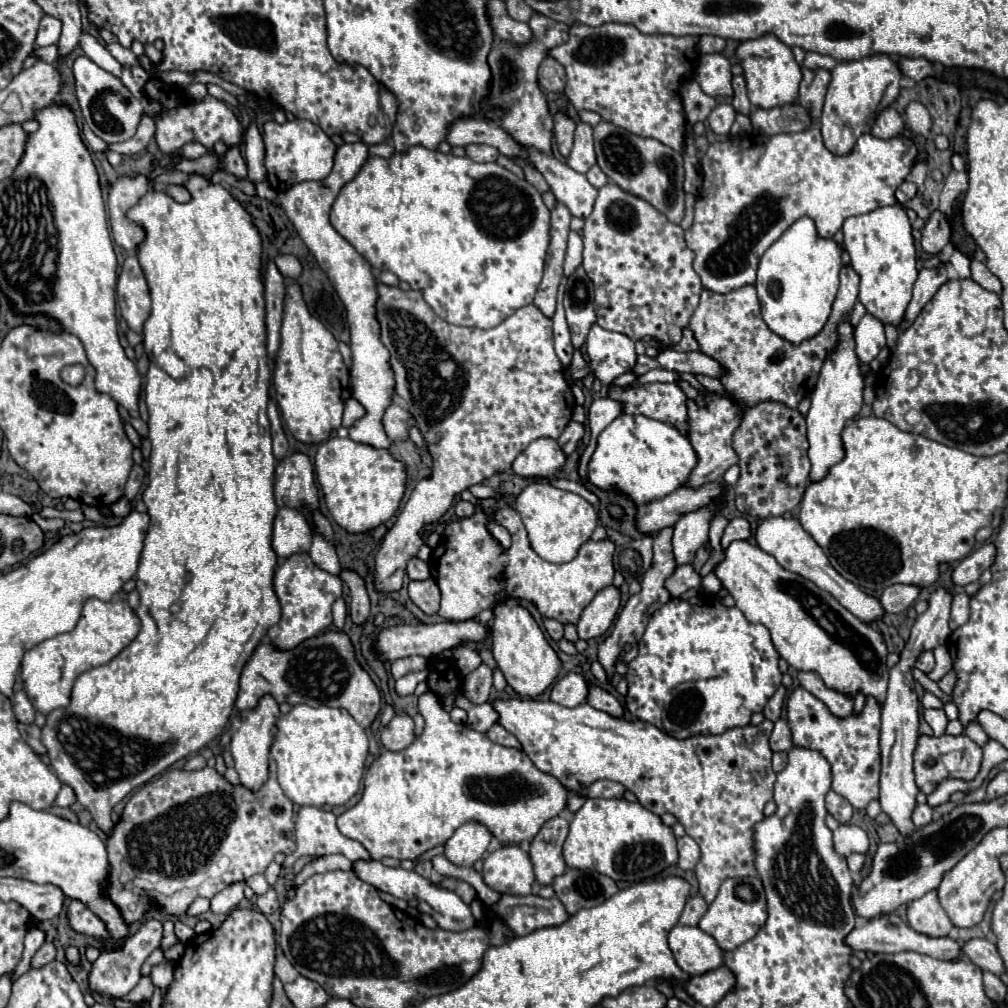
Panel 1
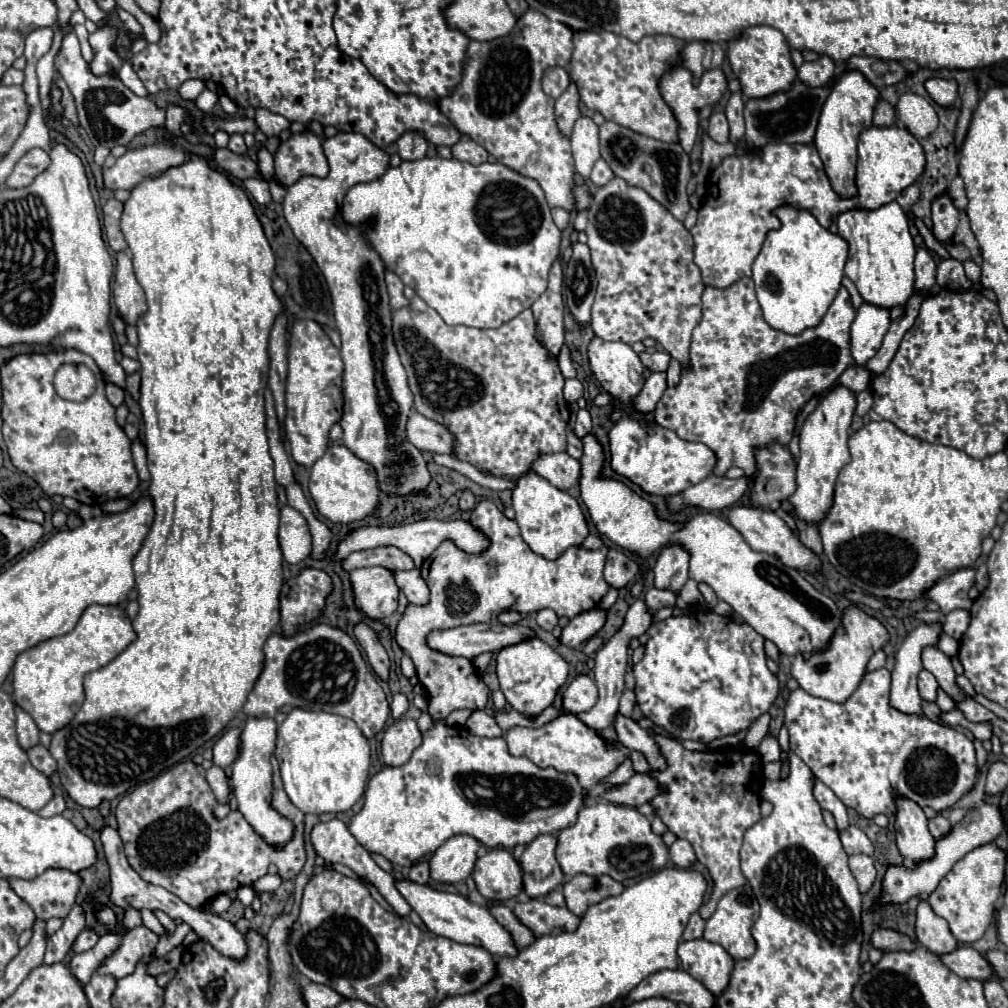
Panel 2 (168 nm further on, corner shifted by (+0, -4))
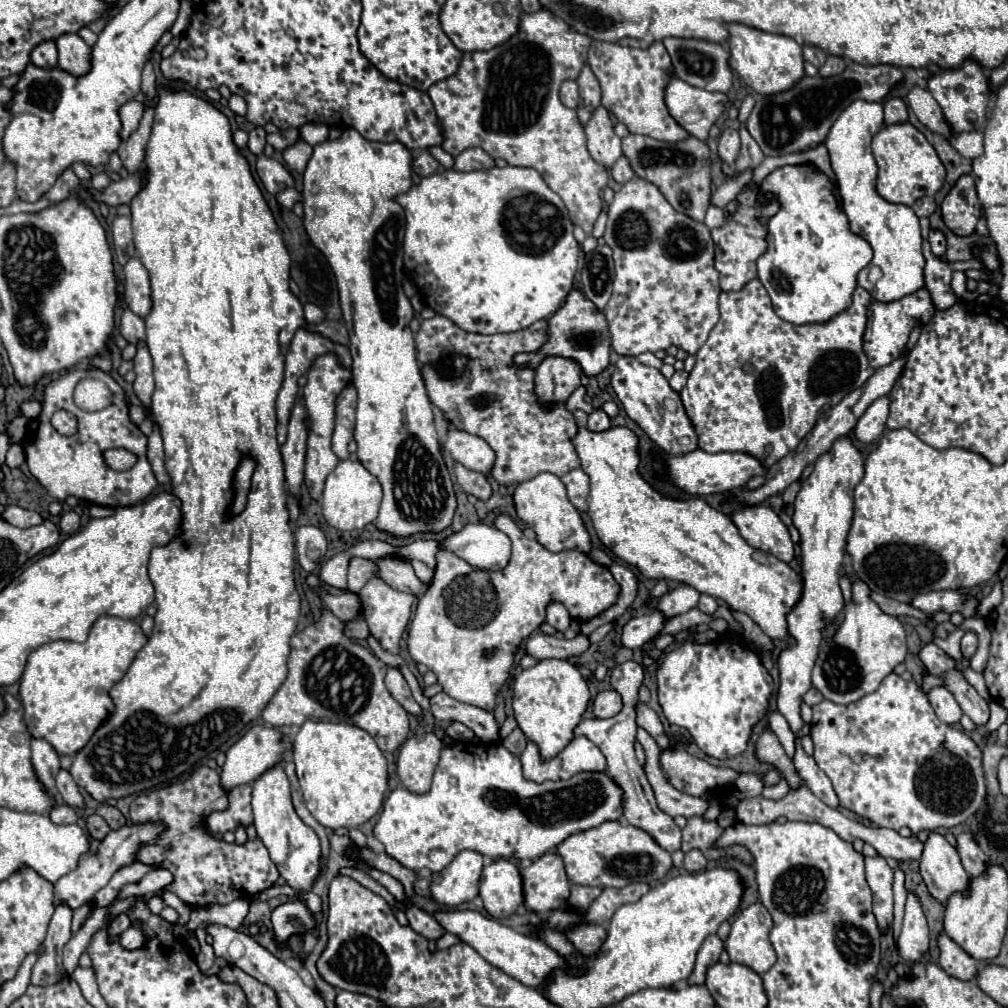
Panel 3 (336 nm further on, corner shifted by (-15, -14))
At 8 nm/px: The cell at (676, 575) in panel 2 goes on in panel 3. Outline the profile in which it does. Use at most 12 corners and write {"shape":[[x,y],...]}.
{"shape":[[679,585],[659,599],[663,619],[697,607],[699,591]]}

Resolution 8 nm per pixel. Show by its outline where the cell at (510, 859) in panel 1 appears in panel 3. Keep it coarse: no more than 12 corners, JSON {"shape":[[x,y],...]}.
{"shape":[[497,859],[483,867],[479,897],[491,917],[523,905],[517,865]]}

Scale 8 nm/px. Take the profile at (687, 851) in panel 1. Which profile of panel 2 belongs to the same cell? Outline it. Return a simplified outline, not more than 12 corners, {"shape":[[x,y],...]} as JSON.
{"shape":[[676,839],[670,859],[676,867],[690,869],[696,853],[690,841]]}

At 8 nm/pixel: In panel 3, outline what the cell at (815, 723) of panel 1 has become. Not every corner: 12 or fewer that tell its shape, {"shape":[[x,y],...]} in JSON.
{"shape":[[887,675],[813,707],[841,807],[895,831],[985,803],[981,749]]}

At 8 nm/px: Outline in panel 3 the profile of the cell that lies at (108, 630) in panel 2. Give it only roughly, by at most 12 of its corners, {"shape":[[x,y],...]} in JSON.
{"shape":[[99,617],[85,643],[33,649],[23,721],[75,757],[115,709],[109,691],[147,643]]}

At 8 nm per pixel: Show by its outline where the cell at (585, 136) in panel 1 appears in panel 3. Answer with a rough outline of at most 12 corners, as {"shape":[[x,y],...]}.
{"shape":[[609,111],[585,125],[591,157],[609,169],[623,151]]}

